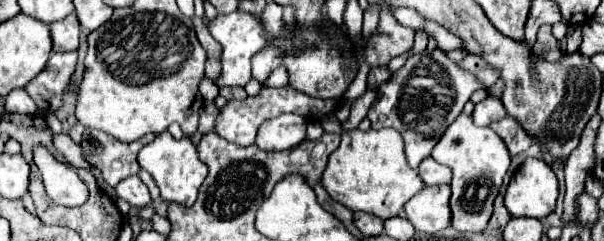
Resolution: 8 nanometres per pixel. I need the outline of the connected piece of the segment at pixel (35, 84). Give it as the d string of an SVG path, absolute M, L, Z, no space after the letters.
M53 52L43 72L25 86L27 94L41 110L53 112L61 106L61 96L75 70L75 62L77 62L77 52L71 54Z

